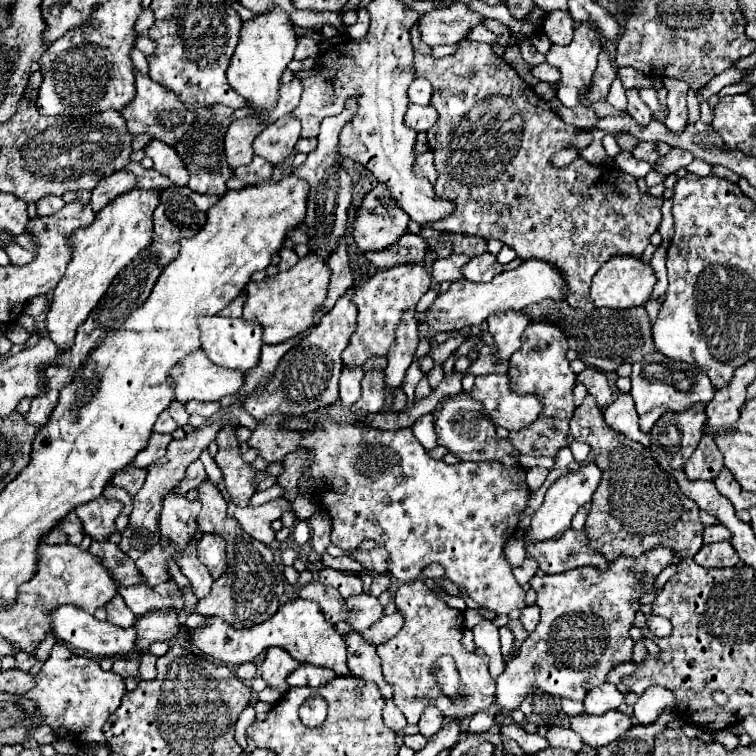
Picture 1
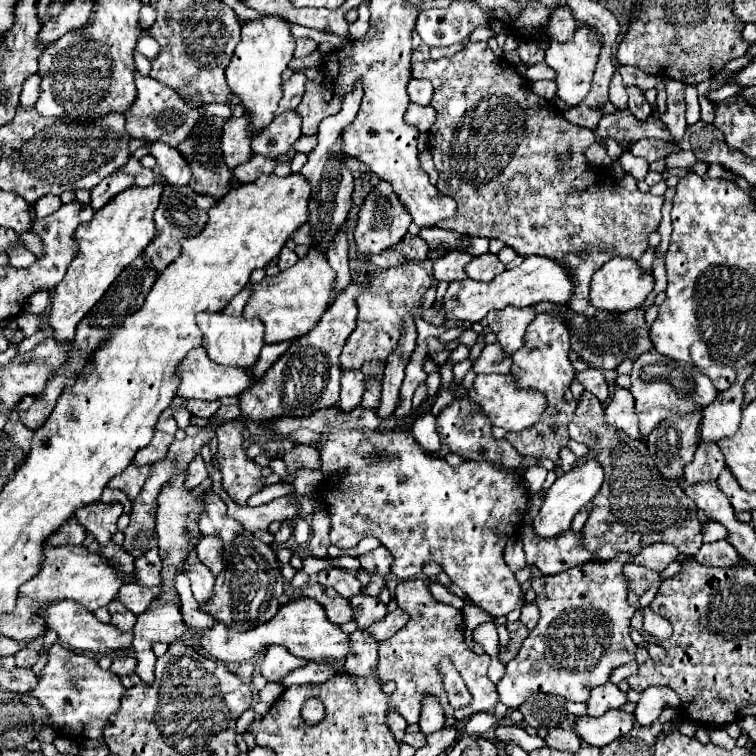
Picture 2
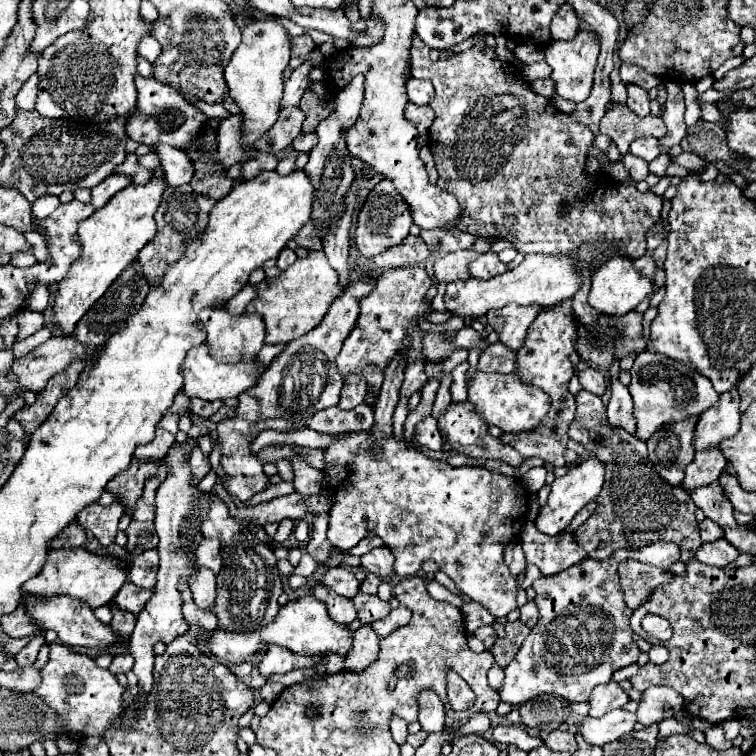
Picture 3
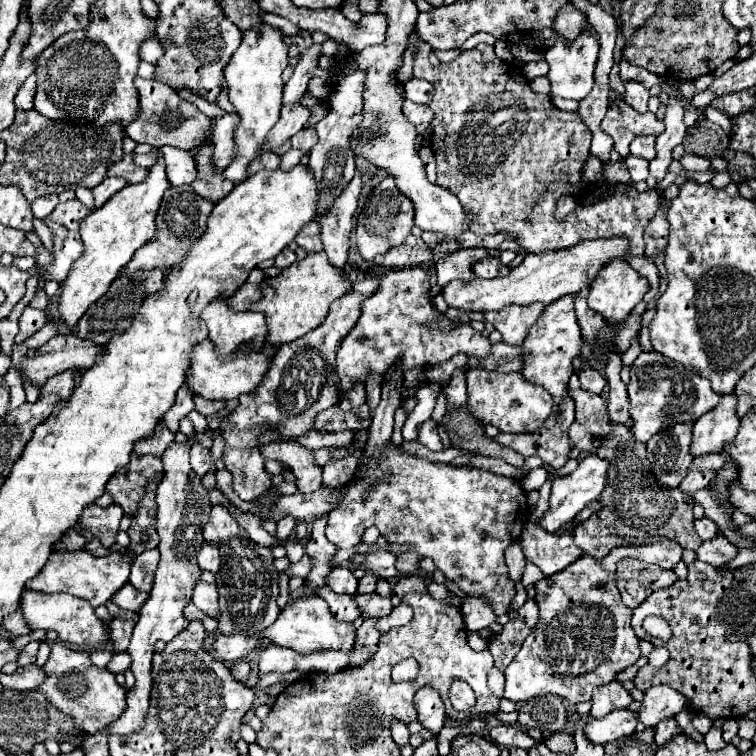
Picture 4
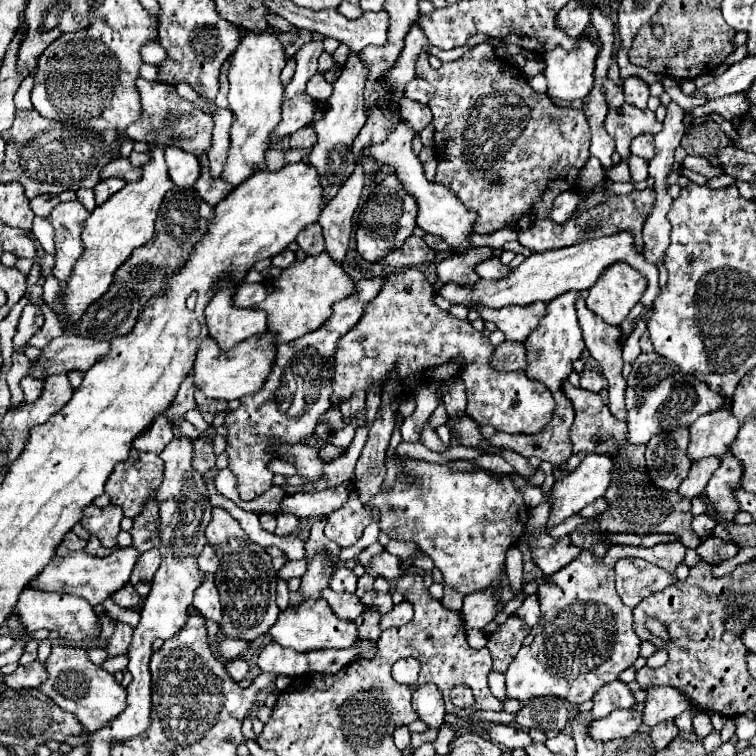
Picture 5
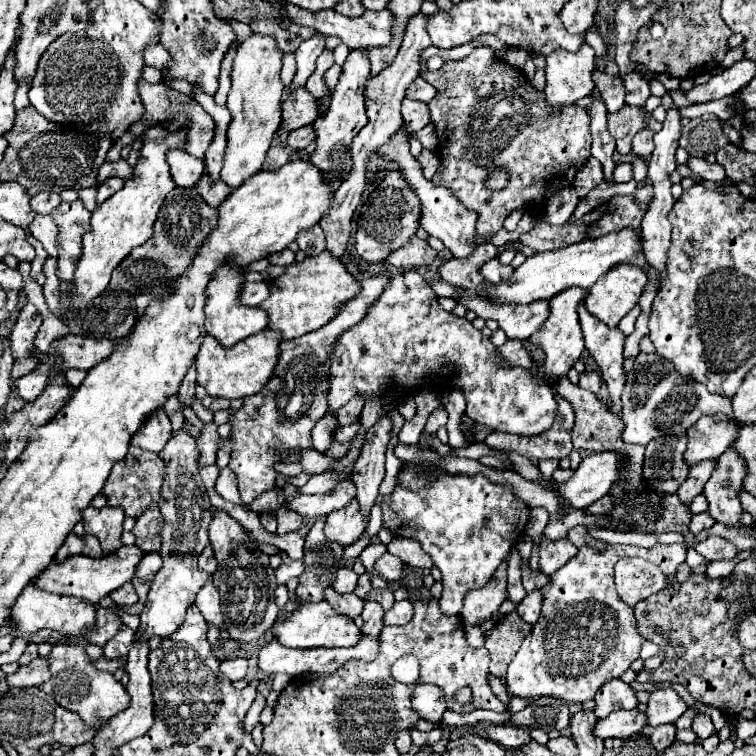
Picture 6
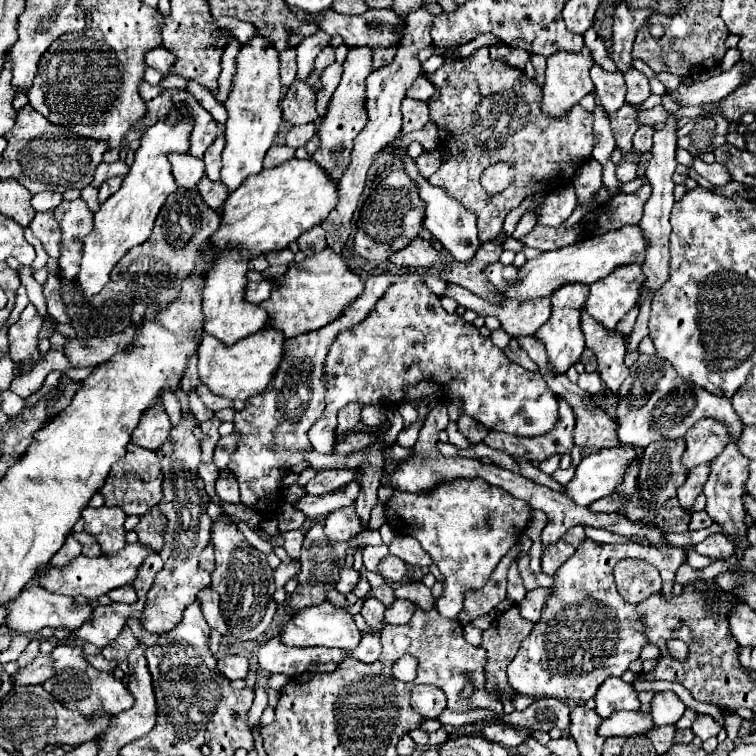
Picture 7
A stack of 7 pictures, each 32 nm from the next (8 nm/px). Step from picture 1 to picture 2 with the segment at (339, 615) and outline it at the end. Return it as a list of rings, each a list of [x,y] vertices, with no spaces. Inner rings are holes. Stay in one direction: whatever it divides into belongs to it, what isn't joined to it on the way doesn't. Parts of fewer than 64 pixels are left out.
[[[314,582],[304,586],[304,596],[314,598],[316,602],[324,604],[324,610],[328,612],[328,618],[334,620],[334,624],[344,624],[354,620],[354,610],[350,600],[344,600],[338,596],[338,592],[332,592],[332,588],[324,588],[322,584]]]

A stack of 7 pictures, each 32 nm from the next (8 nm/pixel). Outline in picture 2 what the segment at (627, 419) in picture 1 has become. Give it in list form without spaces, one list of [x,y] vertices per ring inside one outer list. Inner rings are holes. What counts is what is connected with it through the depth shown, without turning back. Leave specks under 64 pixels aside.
[[[614,384],[612,398],[606,406],[606,420],[610,426],[624,430],[628,436],[640,438],[638,424],[636,424],[636,412],[634,412],[634,400],[630,390]]]

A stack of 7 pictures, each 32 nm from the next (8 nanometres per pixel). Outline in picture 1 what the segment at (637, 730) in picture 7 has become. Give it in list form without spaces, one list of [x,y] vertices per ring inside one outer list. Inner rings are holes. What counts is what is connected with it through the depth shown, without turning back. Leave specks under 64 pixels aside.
[[[618,710],[606,712],[604,716],[574,716],[570,722],[570,728],[580,734],[582,742],[592,748],[606,746],[620,738],[624,732],[632,728],[632,718],[628,714],[622,714]]]

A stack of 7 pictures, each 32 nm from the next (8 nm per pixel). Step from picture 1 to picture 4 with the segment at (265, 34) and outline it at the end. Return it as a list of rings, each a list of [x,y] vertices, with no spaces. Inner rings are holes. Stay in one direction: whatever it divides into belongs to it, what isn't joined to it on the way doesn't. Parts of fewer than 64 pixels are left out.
[[[264,24],[264,28],[246,30],[242,36],[242,44],[232,54],[226,66],[224,76],[228,82],[228,98],[230,104],[236,108],[236,114],[240,116],[240,122],[234,128],[236,150],[230,164],[224,170],[224,178],[228,178],[232,184],[240,184],[248,178],[248,166],[262,156],[266,134],[280,120],[282,86],[284,86],[280,74],[286,66],[288,66],[288,48],[282,42],[282,32],[270,24]]]

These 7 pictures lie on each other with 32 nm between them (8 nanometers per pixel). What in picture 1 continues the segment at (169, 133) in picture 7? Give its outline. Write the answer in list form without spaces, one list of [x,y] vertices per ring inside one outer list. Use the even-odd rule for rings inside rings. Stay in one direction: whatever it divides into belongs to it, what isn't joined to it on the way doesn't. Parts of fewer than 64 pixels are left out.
[[[142,188],[124,192],[122,196],[112,200],[112,204],[102,208],[102,212],[96,214],[90,226],[78,228],[70,236],[72,262],[68,264],[68,270],[60,280],[60,284],[54,288],[52,304],[46,316],[48,336],[56,342],[60,350],[68,350],[74,344],[76,328],[92,312],[92,308],[104,296],[112,280],[118,276],[118,272],[152,242],[154,238],[152,214],[160,200],[158,192],[160,190],[142,190]]]

